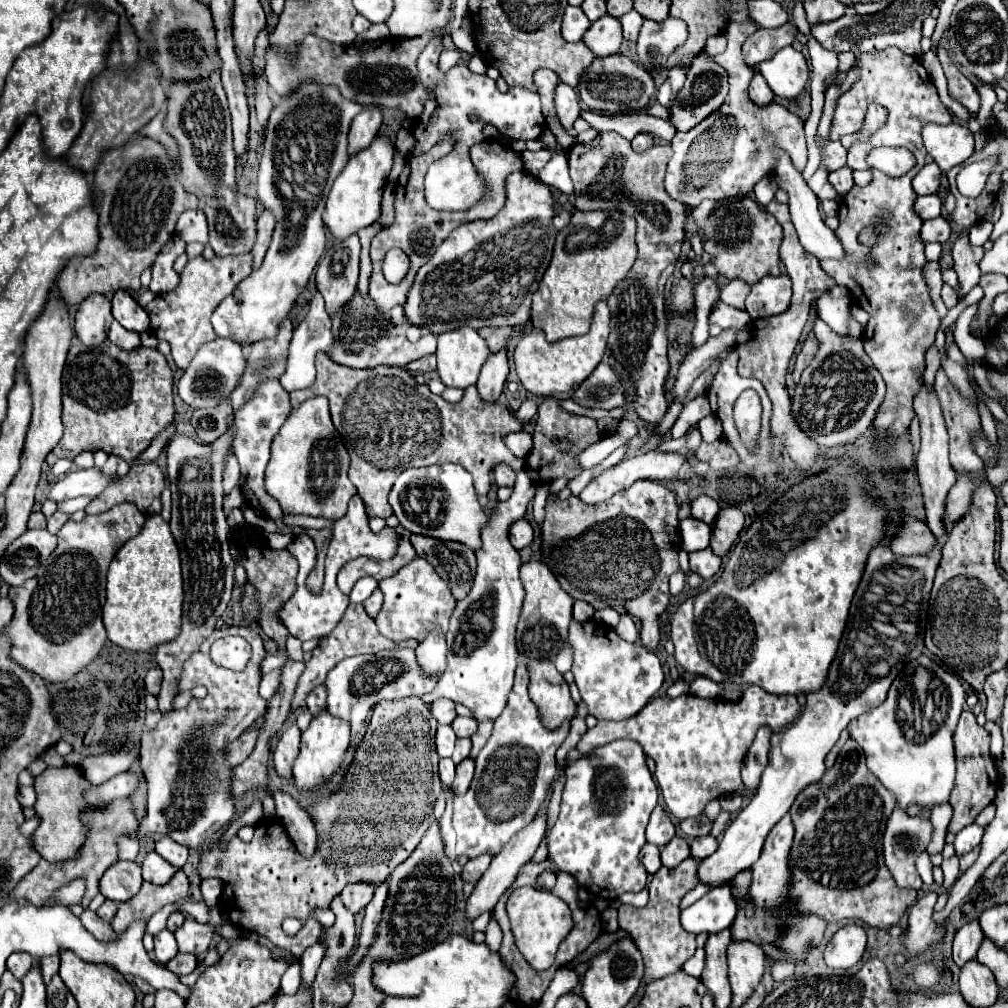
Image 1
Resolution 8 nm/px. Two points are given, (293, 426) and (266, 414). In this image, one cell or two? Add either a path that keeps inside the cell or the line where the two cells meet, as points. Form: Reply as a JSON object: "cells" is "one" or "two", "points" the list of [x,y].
{"cells":"two","points":[[265,474],[266,467],[271,459],[271,446],[274,437],[278,434],[280,427],[282,427],[288,415],[293,411],[293,408]]}

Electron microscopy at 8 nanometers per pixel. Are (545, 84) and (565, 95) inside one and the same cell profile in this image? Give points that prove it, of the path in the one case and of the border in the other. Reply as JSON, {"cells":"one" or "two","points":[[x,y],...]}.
{"cells":"two","points":[[560,79],[557,82],[554,93],[555,112],[557,115],[557,120],[560,120],[562,127],[566,130]]}

